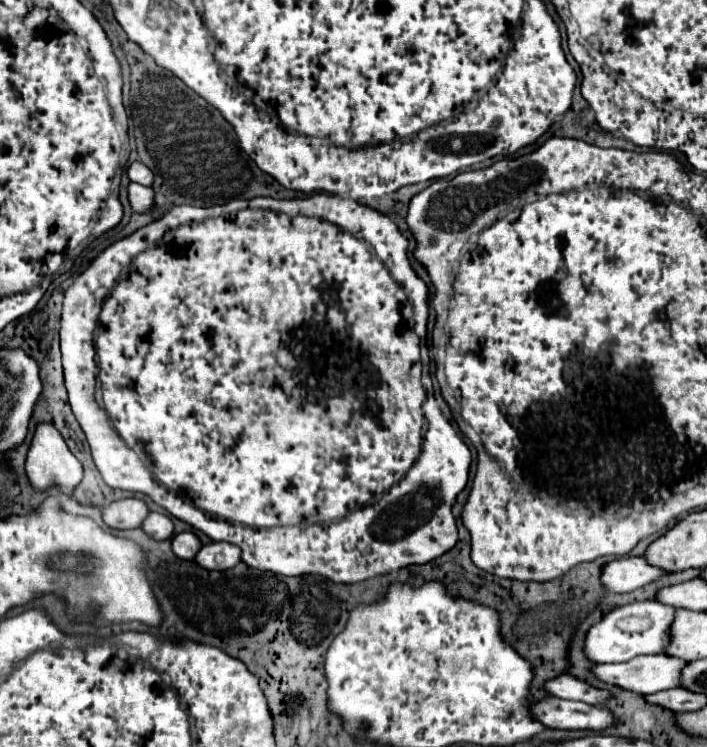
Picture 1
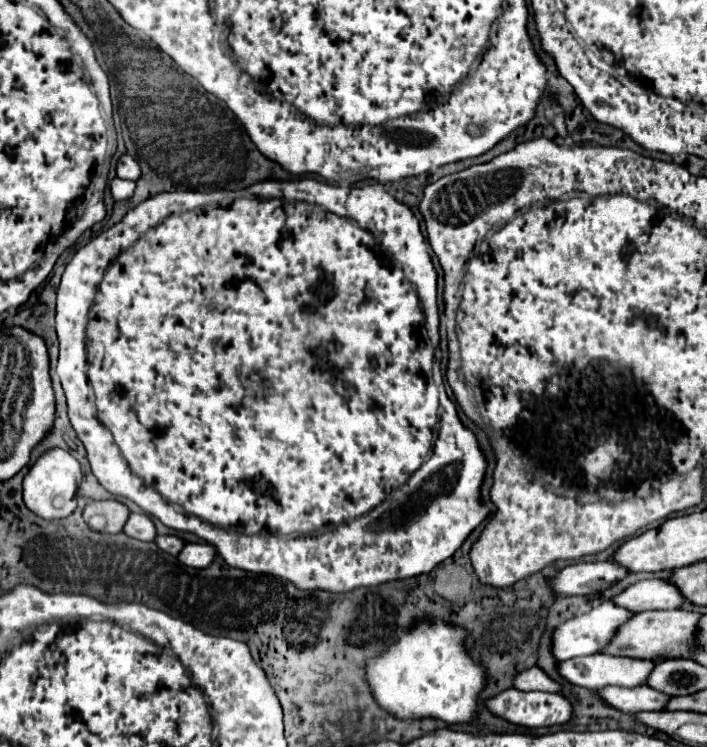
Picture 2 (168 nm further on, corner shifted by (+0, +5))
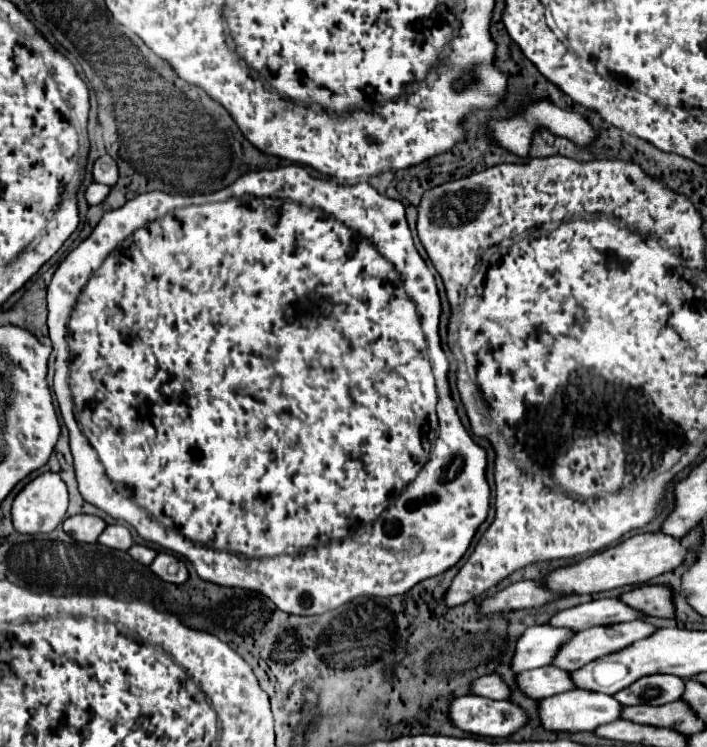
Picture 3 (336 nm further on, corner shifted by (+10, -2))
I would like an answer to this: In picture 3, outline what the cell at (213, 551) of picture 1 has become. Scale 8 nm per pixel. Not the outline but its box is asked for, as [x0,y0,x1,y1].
[150,553,188,585]

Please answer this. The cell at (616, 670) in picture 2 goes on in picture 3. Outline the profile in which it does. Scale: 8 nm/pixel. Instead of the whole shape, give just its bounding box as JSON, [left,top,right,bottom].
[516,665,574,699]

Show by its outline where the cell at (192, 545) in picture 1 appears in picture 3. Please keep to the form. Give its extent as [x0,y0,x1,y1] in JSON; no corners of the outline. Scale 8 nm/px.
[128,545,156,565]

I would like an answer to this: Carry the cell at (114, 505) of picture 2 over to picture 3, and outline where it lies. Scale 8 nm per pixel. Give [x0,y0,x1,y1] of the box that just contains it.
[62,515,106,543]

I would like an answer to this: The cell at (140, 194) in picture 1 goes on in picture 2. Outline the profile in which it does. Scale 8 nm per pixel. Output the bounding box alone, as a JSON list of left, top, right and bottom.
[110,178,136,200]

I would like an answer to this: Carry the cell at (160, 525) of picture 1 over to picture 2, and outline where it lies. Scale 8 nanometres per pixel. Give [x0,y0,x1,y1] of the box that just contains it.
[124,514,156,542]

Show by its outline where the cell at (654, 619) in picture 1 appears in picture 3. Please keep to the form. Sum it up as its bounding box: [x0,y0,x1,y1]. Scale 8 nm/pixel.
[510,625,574,673]

